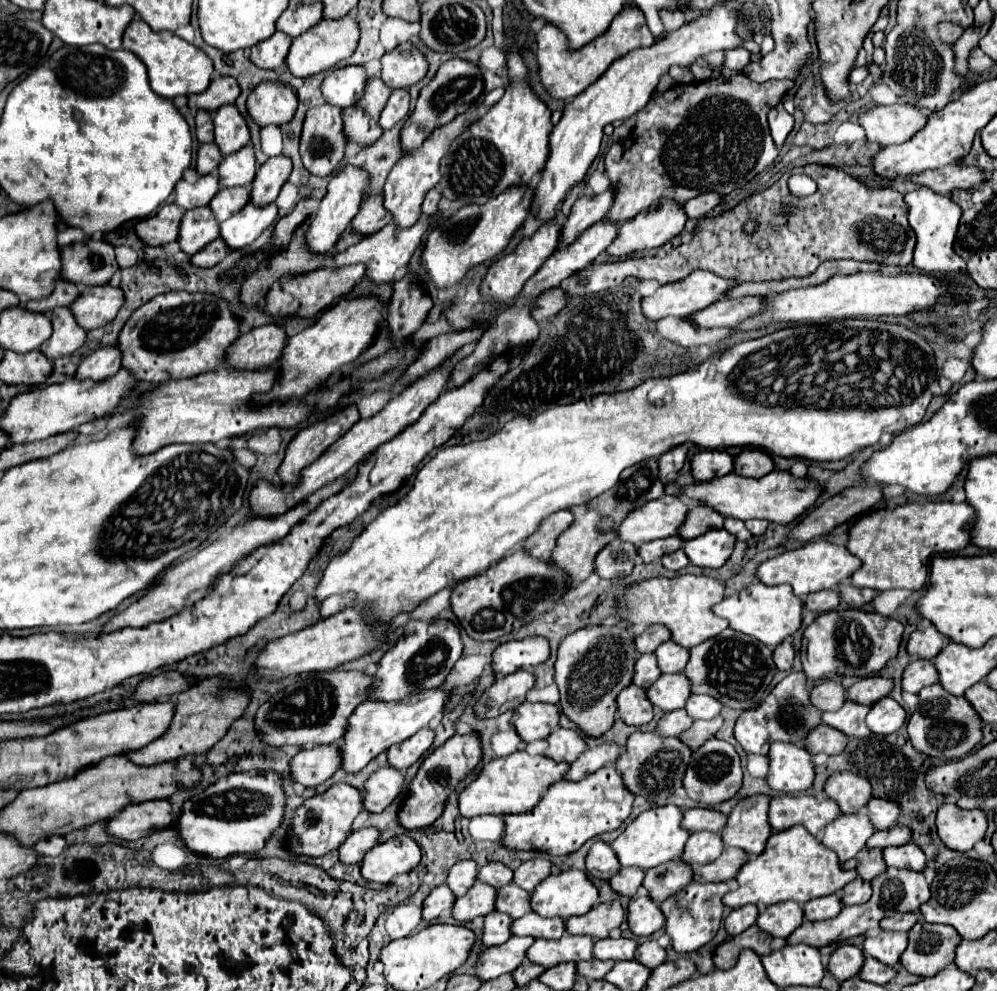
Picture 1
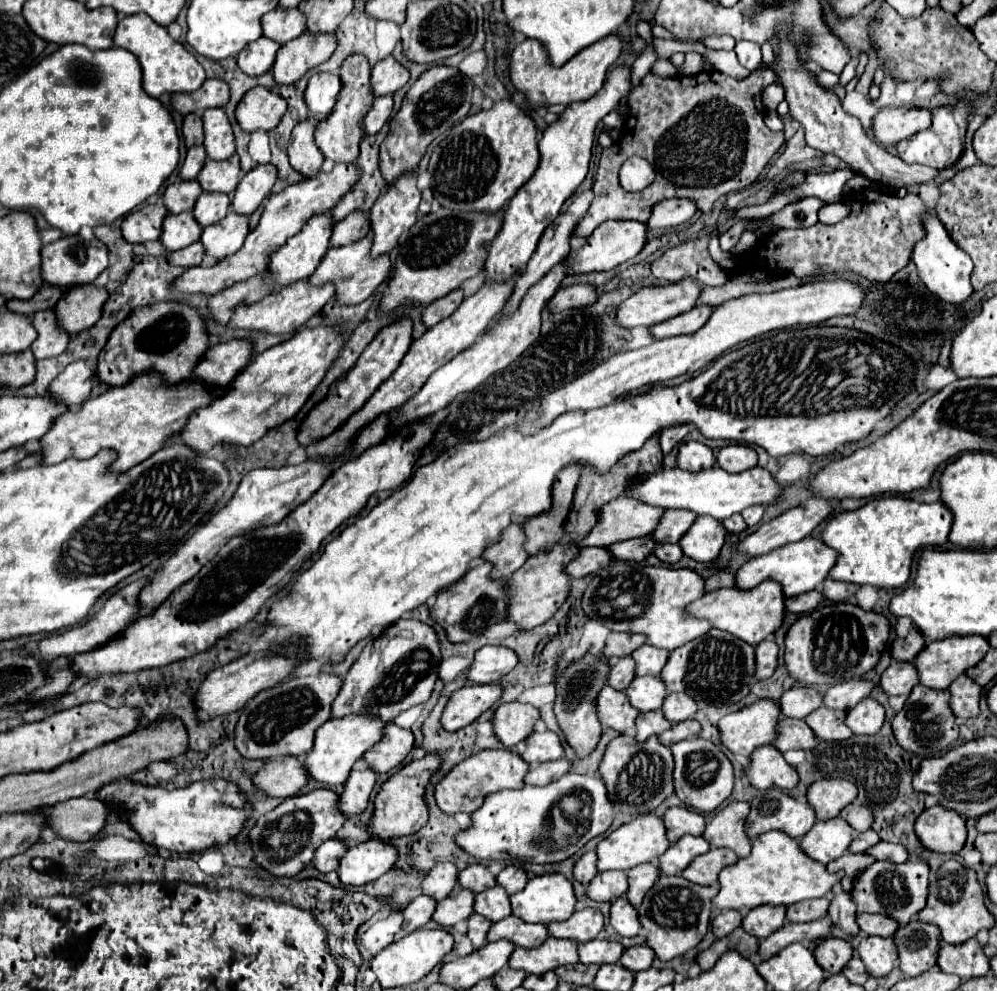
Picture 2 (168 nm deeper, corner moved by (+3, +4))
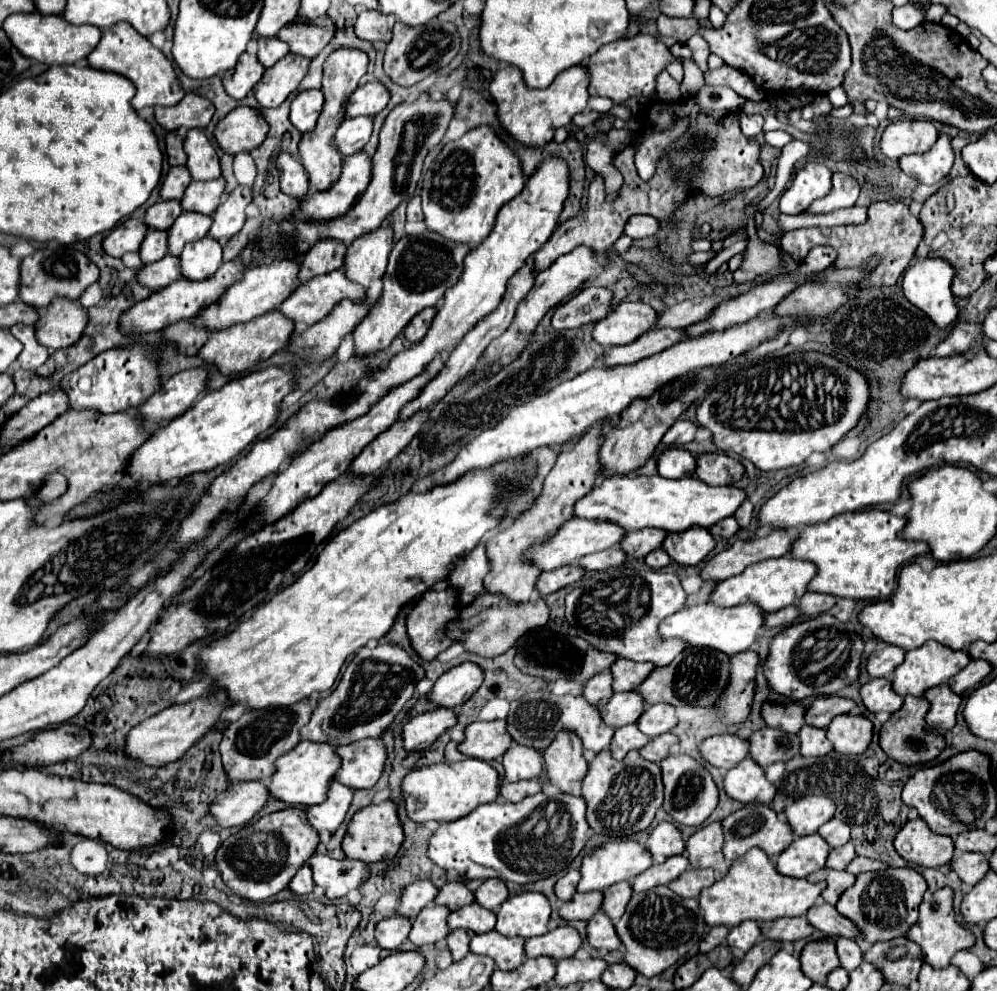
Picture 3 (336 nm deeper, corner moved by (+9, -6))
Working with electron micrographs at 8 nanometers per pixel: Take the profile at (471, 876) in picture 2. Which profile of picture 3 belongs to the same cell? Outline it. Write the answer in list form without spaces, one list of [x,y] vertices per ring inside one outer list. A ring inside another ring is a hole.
[[[445,883],[439,889],[435,903],[449,907],[449,911],[457,911],[463,905],[473,903],[473,891],[469,891],[463,883]]]

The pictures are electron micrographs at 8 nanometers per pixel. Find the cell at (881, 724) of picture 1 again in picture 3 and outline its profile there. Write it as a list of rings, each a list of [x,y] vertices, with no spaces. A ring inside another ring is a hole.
[[[837,715],[827,727],[827,739],[843,755],[859,755],[871,743],[873,723],[863,715]]]

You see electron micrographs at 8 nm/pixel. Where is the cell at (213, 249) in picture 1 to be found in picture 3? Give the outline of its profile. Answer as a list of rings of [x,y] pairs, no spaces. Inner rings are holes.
[[[165,255],[157,263],[143,265],[137,271],[137,281],[139,281],[139,285],[143,285],[143,287],[147,287],[151,291],[163,289],[163,287],[167,287],[169,283],[173,283],[173,281],[177,281],[181,277],[179,269],[181,267],[177,265],[177,257]]]

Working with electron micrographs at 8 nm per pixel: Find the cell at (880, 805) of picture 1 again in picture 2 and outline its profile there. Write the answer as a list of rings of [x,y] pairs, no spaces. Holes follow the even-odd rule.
[[[861,803],[847,805],[841,811],[841,817],[847,819],[847,823],[851,823],[851,827],[855,827],[855,831],[859,831],[859,833],[867,831],[873,825],[873,821],[875,821],[873,811],[867,805],[861,805]]]

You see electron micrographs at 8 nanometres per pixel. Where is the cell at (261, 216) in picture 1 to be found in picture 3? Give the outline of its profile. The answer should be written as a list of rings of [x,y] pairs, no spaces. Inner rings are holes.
[[[211,237],[185,245],[179,255],[181,275],[189,281],[209,279],[221,265],[221,245]]]

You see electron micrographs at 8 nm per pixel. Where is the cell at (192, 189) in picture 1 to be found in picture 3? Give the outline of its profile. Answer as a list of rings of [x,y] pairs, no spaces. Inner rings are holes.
[[[159,201],[153,207],[147,209],[145,213],[145,225],[149,229],[159,229],[159,231],[167,231],[173,221],[179,217],[181,213],[181,203],[179,201]]]

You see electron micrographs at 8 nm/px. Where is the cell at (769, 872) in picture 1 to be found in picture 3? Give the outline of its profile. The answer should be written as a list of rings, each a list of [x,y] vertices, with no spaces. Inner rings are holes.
[[[751,849],[749,853],[731,863],[723,879],[715,881],[711,887],[699,893],[699,909],[709,927],[725,925],[727,929],[731,929],[747,919],[771,921],[779,917],[805,915],[823,889],[823,883],[809,883],[807,879],[783,877],[781,873],[777,873],[771,859],[761,853],[761,849]]]

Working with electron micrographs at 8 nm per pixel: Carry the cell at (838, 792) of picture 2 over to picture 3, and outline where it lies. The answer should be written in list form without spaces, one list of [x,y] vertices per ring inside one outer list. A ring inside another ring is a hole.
[[[817,795],[803,797],[795,801],[791,807],[785,807],[787,823],[793,835],[797,837],[817,833],[817,829],[823,823],[827,823],[833,817],[833,813],[835,813],[833,801],[829,801],[829,797],[817,797]]]

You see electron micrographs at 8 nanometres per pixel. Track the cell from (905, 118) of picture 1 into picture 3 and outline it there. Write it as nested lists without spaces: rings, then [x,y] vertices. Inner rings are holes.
[[[899,119],[891,121],[883,131],[881,149],[889,159],[899,159],[907,153],[925,153],[933,147],[939,133],[931,121]]]

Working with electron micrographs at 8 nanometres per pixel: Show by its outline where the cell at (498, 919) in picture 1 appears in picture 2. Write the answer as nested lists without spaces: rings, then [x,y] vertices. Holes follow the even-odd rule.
[[[473,913],[473,915],[469,917],[467,937],[473,941],[473,947],[475,947],[475,949],[479,949],[479,947],[485,945],[485,941],[487,941],[487,931],[491,929],[491,925],[493,925],[493,921],[485,919],[483,915]]]

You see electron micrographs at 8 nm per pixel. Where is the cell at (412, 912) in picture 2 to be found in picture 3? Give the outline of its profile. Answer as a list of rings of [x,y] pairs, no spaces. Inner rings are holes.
[[[389,917],[377,923],[375,941],[381,949],[397,949],[409,935],[411,923],[405,917]]]

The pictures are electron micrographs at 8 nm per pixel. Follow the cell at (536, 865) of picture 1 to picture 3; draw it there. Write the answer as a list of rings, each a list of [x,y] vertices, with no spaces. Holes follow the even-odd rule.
[[[485,879],[481,883],[481,887],[477,891],[473,891],[473,895],[481,907],[495,911],[509,897],[509,891],[507,891],[505,883],[501,883],[499,879]]]

